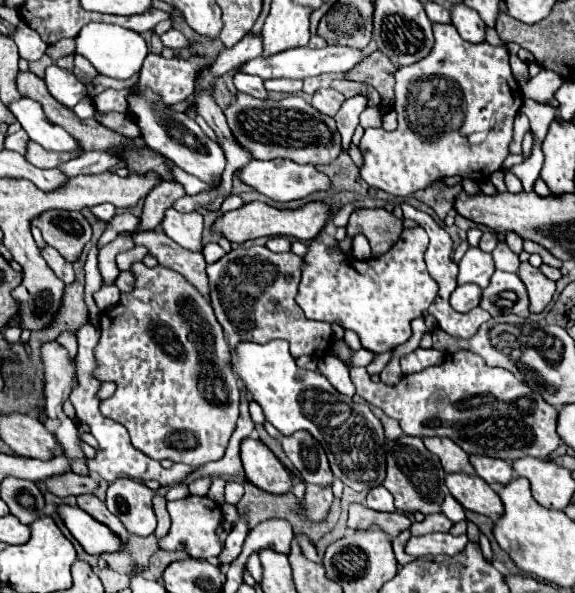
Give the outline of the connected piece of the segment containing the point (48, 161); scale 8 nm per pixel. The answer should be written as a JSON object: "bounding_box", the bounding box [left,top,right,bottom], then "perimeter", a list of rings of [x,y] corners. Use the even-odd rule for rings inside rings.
{"bounding_box":[26,142,82,168],"perimeter":[[[28,142],[28,152],[26,152],[26,160],[38,168],[56,168],[58,164],[62,162],[68,162],[76,156],[80,156],[82,152],[76,150],[76,152],[52,152],[52,150],[46,150],[42,148],[40,144],[36,142]]]}

